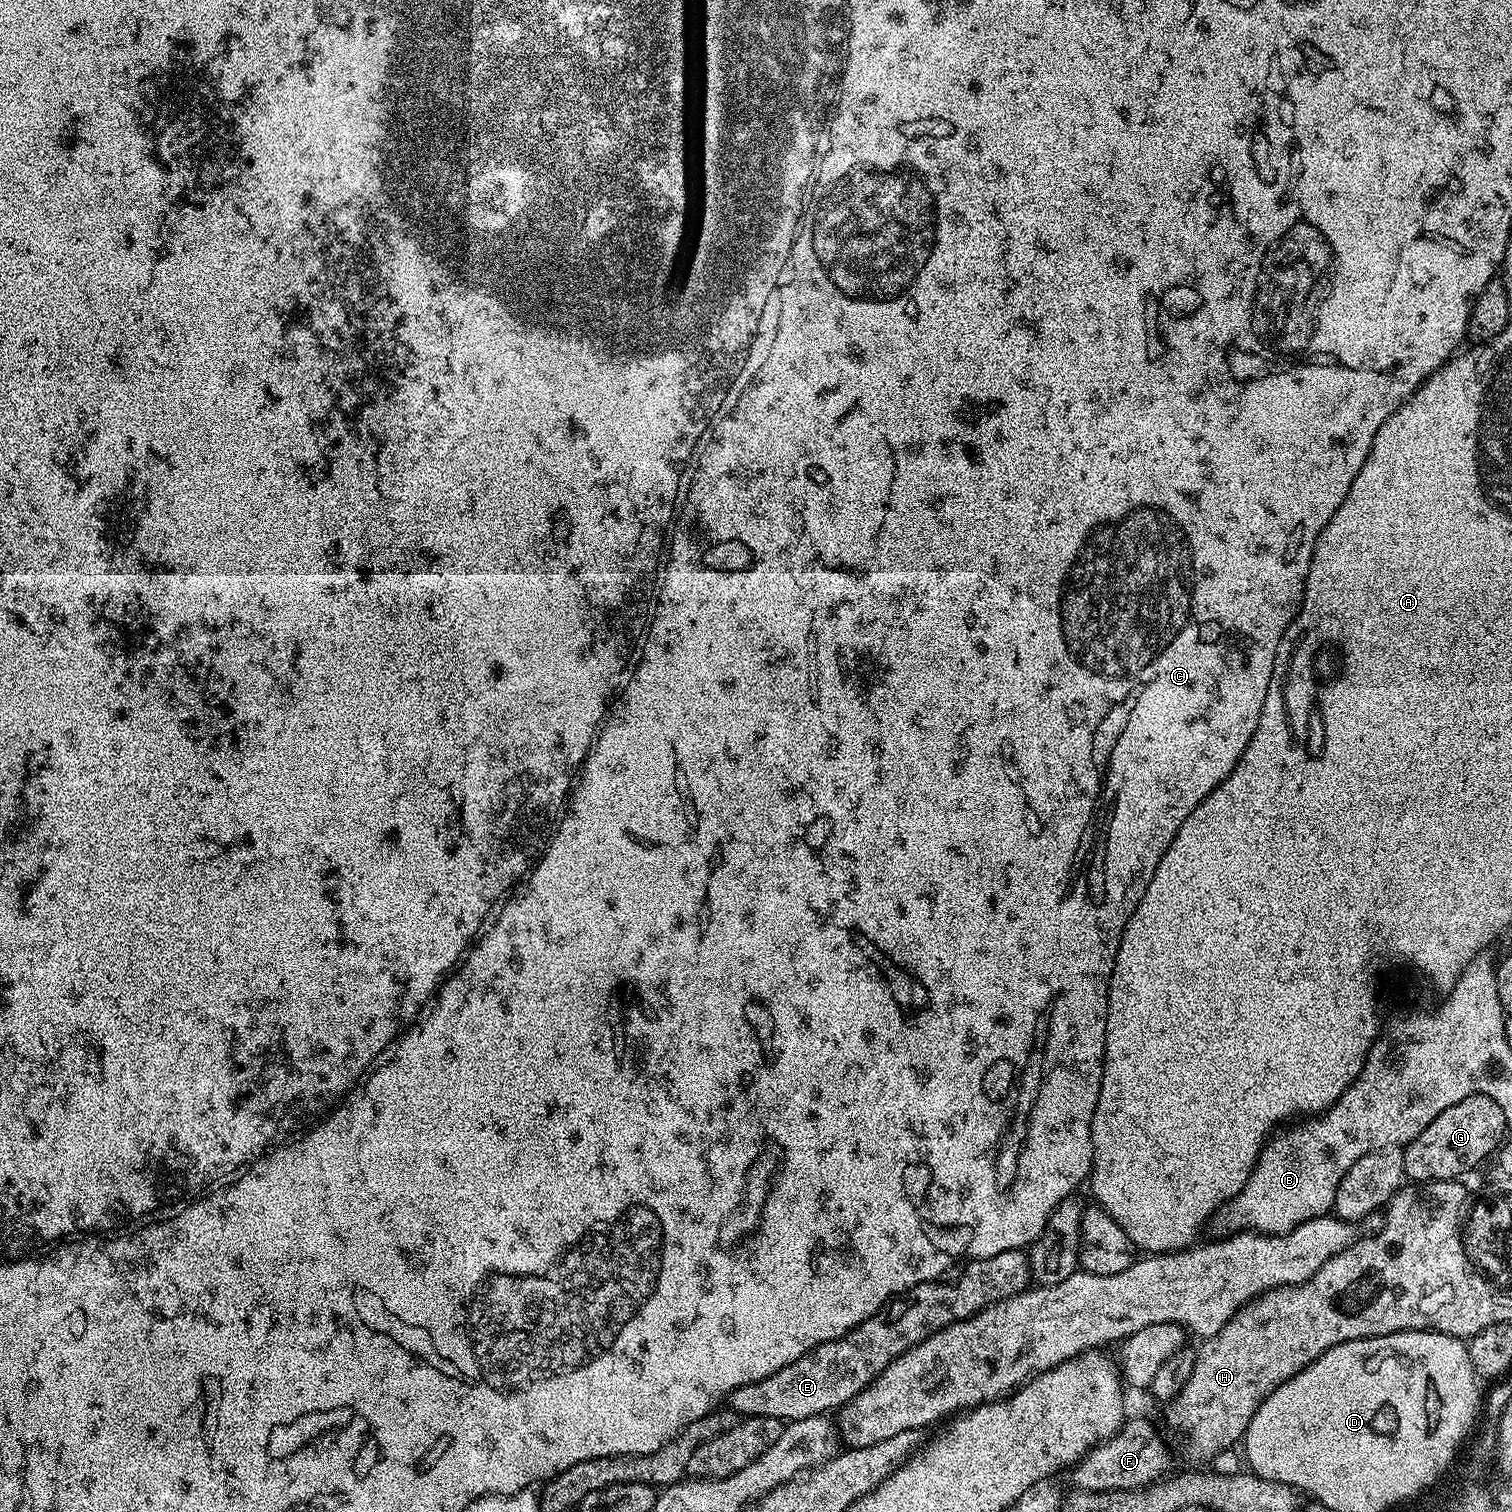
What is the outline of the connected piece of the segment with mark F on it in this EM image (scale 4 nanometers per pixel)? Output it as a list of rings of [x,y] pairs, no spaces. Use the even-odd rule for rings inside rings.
[[[1125,1419],[1124,1424],[1108,1440],[1072,1465],[1073,1489],[1081,1492],[1129,1492],[1131,1488],[1147,1488],[1165,1475],[1172,1452],[1160,1432],[1148,1420]]]

